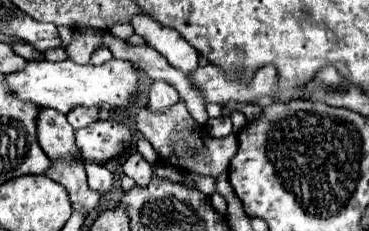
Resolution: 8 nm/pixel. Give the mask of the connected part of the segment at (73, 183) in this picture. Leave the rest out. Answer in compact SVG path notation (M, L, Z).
M55 160L51 164L47 176L51 180L59 182L61 186L65 186L75 210L79 210L83 214L89 214L93 210L93 206L97 202L97 194L93 196L93 192L87 188L87 174L85 174L83 162L73 160L73 164L65 164L61 160Z

